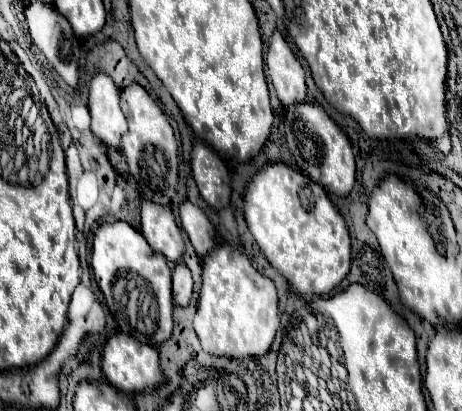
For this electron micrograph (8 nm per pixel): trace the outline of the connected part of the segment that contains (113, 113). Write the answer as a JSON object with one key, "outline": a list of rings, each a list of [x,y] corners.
{"outline":[[[96,68],[88,92],[94,136],[112,148],[118,148],[122,132],[126,130],[126,118],[120,110],[120,88],[104,70]]]}

